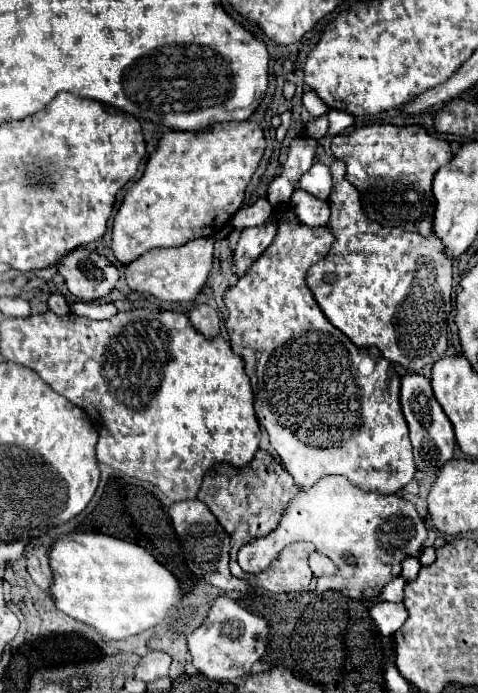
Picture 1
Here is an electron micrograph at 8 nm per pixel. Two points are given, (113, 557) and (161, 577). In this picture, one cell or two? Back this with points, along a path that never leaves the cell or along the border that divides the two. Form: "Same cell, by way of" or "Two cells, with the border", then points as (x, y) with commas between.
Same cell, by way of (138, 563)

